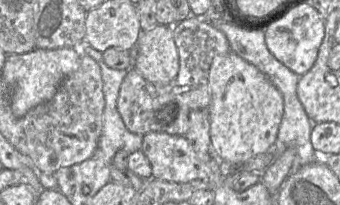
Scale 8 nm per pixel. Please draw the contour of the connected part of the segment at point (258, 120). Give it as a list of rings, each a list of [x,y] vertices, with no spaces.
[[[232,51],[213,59],[208,80],[211,97],[210,140],[218,156],[227,162],[243,164],[259,154],[270,152],[276,141],[284,113],[284,102],[280,91],[258,68]]]

